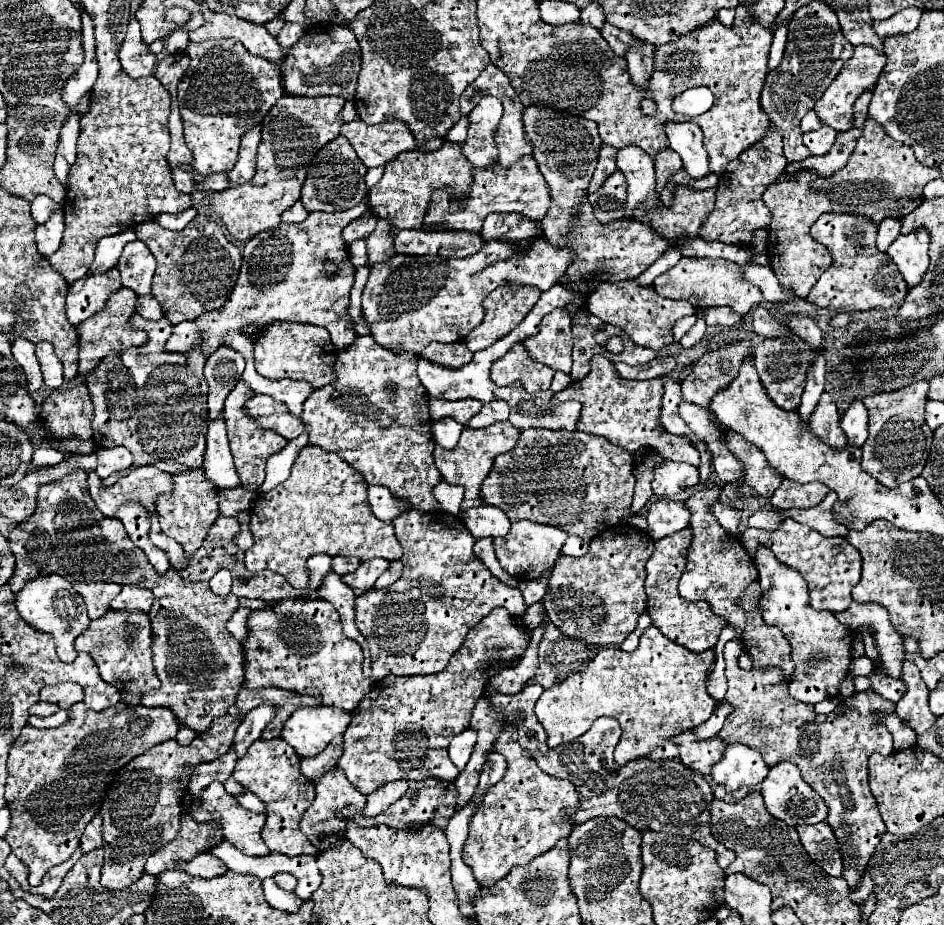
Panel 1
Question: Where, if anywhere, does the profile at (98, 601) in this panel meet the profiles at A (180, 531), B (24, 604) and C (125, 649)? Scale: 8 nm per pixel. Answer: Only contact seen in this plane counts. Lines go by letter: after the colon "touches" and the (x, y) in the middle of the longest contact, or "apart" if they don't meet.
A: apart
B: touches (83, 600)
C: touches (101, 615)

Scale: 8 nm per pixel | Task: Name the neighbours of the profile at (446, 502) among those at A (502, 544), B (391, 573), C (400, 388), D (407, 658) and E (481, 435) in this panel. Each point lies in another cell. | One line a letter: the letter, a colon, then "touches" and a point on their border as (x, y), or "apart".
A: apart
B: apart
C: touches (433, 495)
D: touches (449, 513)
E: touches (458, 485)

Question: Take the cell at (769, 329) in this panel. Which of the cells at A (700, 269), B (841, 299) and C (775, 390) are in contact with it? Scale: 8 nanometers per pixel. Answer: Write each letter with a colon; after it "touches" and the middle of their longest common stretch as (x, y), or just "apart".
A: touches (753, 309)
B: apart
C: touches (778, 336)

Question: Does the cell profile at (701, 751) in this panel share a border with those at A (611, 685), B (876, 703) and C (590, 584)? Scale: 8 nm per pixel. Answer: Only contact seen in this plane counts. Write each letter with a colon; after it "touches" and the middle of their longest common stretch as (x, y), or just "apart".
A: touches (682, 732)
B: touches (721, 739)
C: apart

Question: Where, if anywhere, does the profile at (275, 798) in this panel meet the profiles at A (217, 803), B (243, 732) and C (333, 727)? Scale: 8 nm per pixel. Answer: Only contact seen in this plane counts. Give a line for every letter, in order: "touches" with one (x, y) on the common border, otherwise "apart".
A: touches (261, 835)
B: touches (248, 748)
C: touches (291, 746)

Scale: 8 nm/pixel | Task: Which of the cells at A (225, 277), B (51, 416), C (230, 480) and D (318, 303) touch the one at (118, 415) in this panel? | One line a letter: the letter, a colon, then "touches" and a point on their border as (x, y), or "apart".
A: touches (168, 320)
B: touches (93, 409)
C: touches (206, 442)
D: touches (181, 353)

